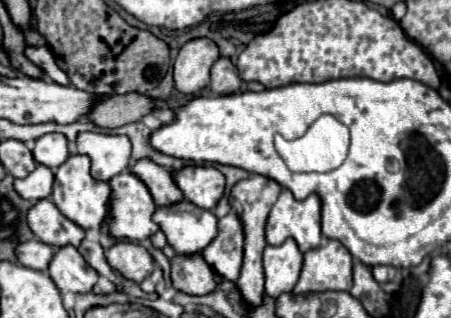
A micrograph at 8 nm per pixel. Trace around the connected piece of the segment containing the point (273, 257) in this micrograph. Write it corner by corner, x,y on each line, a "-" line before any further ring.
287,239
283,245
267,245
263,251
263,269
265,269
265,293
279,297
291,293
303,265
303,253
299,251
293,239

